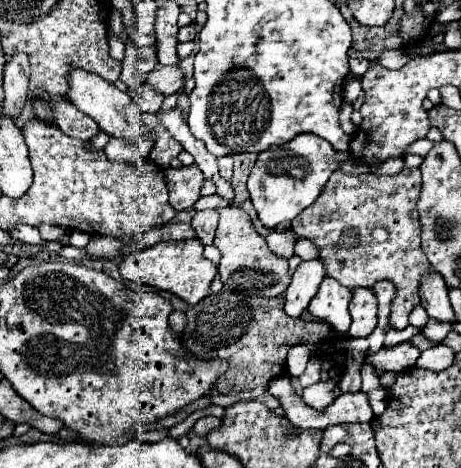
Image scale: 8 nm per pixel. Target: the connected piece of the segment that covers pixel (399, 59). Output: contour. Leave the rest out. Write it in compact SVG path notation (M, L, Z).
M402 49L386 50L378 57L378 61L389 70L398 70L409 60L408 56L405 55Z

